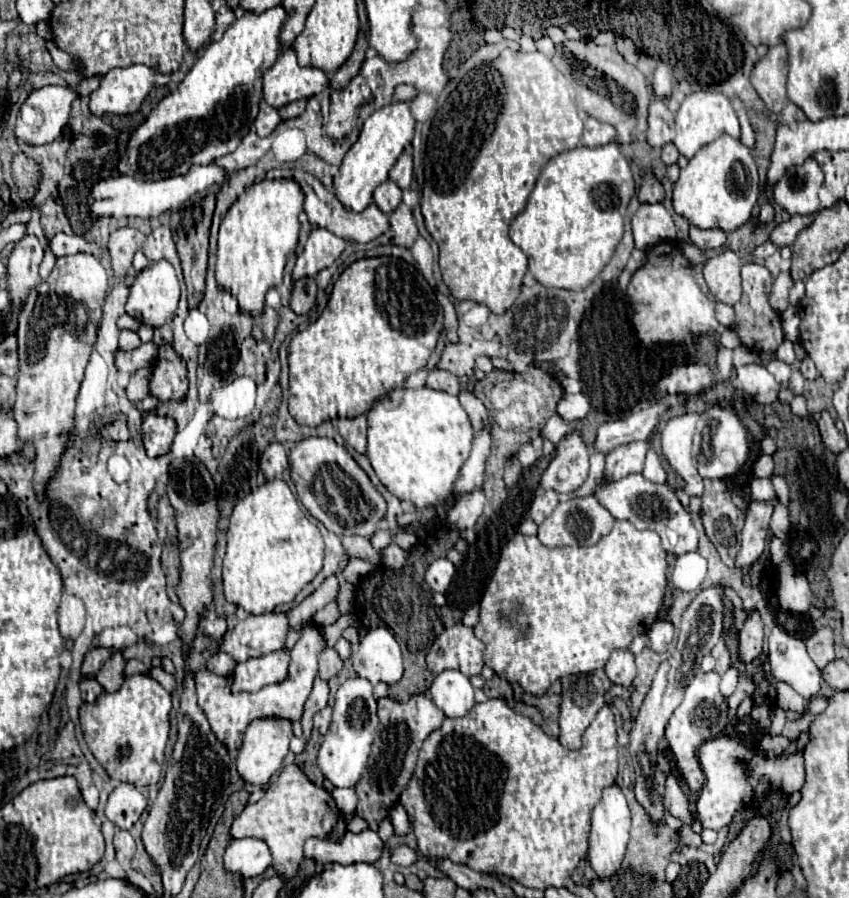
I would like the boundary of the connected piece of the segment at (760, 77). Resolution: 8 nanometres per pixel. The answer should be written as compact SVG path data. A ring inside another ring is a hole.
M782 43L770 47L768 53L756 63L754 73L750 75L756 93L772 113L780 113L788 103L786 75L788 75L788 55Z

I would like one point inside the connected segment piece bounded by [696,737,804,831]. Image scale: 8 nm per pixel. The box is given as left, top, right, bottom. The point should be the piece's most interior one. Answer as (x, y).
(732, 771)

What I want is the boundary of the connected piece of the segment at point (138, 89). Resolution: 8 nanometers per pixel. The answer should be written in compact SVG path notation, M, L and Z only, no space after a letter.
M130 65L130 67L116 67L110 73L106 73L100 81L100 87L96 91L90 93L90 113L96 117L102 117L104 113L112 113L112 115L130 115L136 113L142 105L142 101L146 99L146 95L160 85L166 85L168 77L162 75L160 71L146 67L146 65Z

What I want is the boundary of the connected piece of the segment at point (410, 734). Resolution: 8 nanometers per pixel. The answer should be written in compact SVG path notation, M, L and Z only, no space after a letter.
M424 693L412 695L406 703L398 703L390 697L378 699L378 717L380 717L380 737L376 739L372 747L372 755L368 761L368 775L370 775L370 785L378 789L384 807L392 807L404 787L408 785L412 771L416 767L418 751L422 747L422 741L442 725L444 713L432 703L432 699Z

